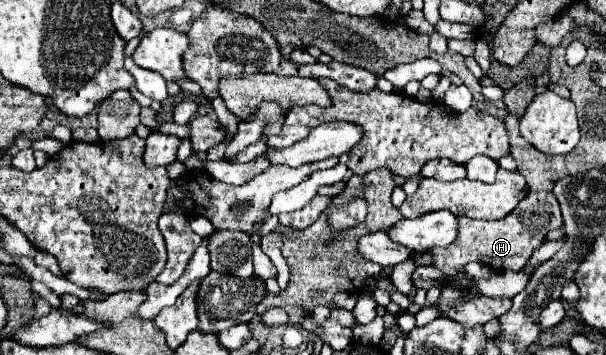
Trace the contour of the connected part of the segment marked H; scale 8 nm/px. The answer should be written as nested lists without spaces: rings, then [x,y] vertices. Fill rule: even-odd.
[[[539,191],[529,193],[505,219],[501,221],[479,221],[469,217],[459,217],[459,235],[449,247],[436,247],[429,250],[433,257],[433,266],[449,278],[463,273],[465,265],[471,261],[481,261],[489,265],[493,271],[513,269],[519,271],[533,251],[543,245],[549,231],[559,229],[563,225],[559,203],[553,193]]]

